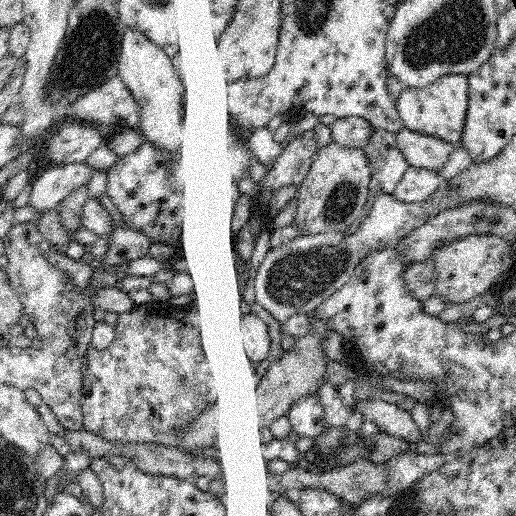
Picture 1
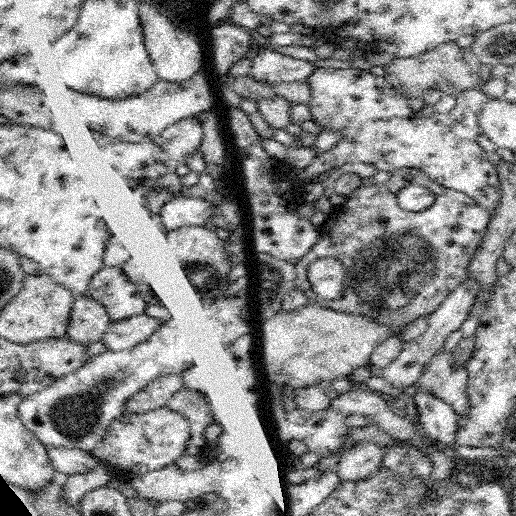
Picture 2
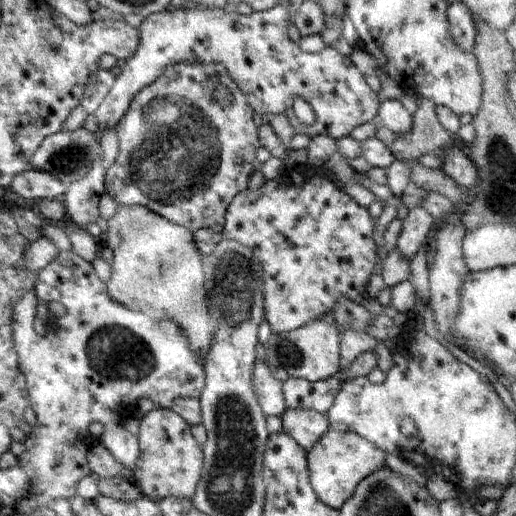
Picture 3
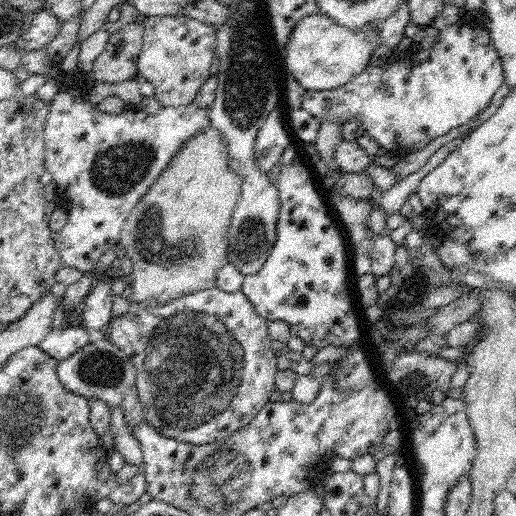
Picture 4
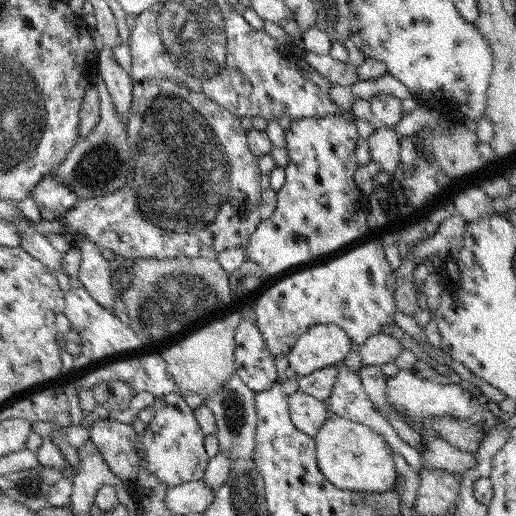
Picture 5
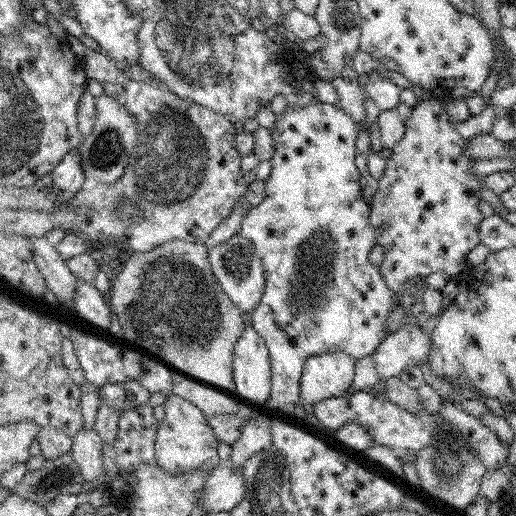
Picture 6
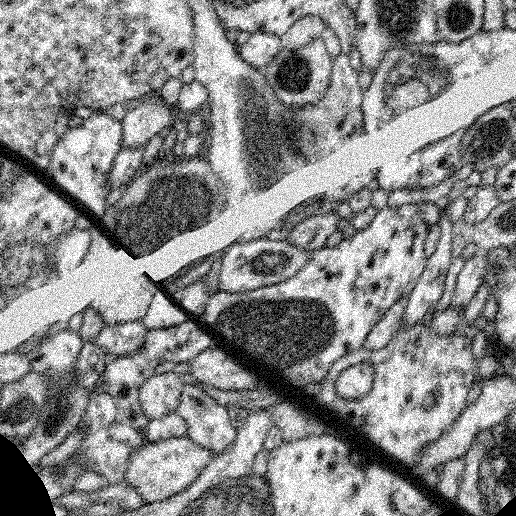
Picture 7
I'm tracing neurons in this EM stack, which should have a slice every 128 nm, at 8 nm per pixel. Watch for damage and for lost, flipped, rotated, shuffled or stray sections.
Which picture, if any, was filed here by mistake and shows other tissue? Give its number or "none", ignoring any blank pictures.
none

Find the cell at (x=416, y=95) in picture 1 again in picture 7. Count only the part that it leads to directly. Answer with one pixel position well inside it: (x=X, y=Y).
(x=162, y=469)

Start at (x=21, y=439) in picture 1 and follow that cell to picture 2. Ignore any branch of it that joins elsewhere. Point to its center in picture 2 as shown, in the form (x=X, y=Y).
(x=505, y=123)

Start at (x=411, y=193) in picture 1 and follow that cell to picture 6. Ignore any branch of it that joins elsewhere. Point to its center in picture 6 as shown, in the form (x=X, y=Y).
(x=252, y=369)

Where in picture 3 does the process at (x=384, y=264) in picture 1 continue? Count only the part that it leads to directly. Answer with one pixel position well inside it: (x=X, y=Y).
(x=112, y=356)

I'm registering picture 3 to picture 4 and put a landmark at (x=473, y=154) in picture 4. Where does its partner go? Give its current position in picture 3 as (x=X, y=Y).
(x=489, y=352)

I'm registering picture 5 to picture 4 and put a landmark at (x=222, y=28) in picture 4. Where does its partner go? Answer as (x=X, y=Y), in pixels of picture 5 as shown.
(x=211, y=470)

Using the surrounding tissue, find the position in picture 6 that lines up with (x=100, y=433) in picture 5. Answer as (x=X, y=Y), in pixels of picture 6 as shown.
(x=102, y=438)

